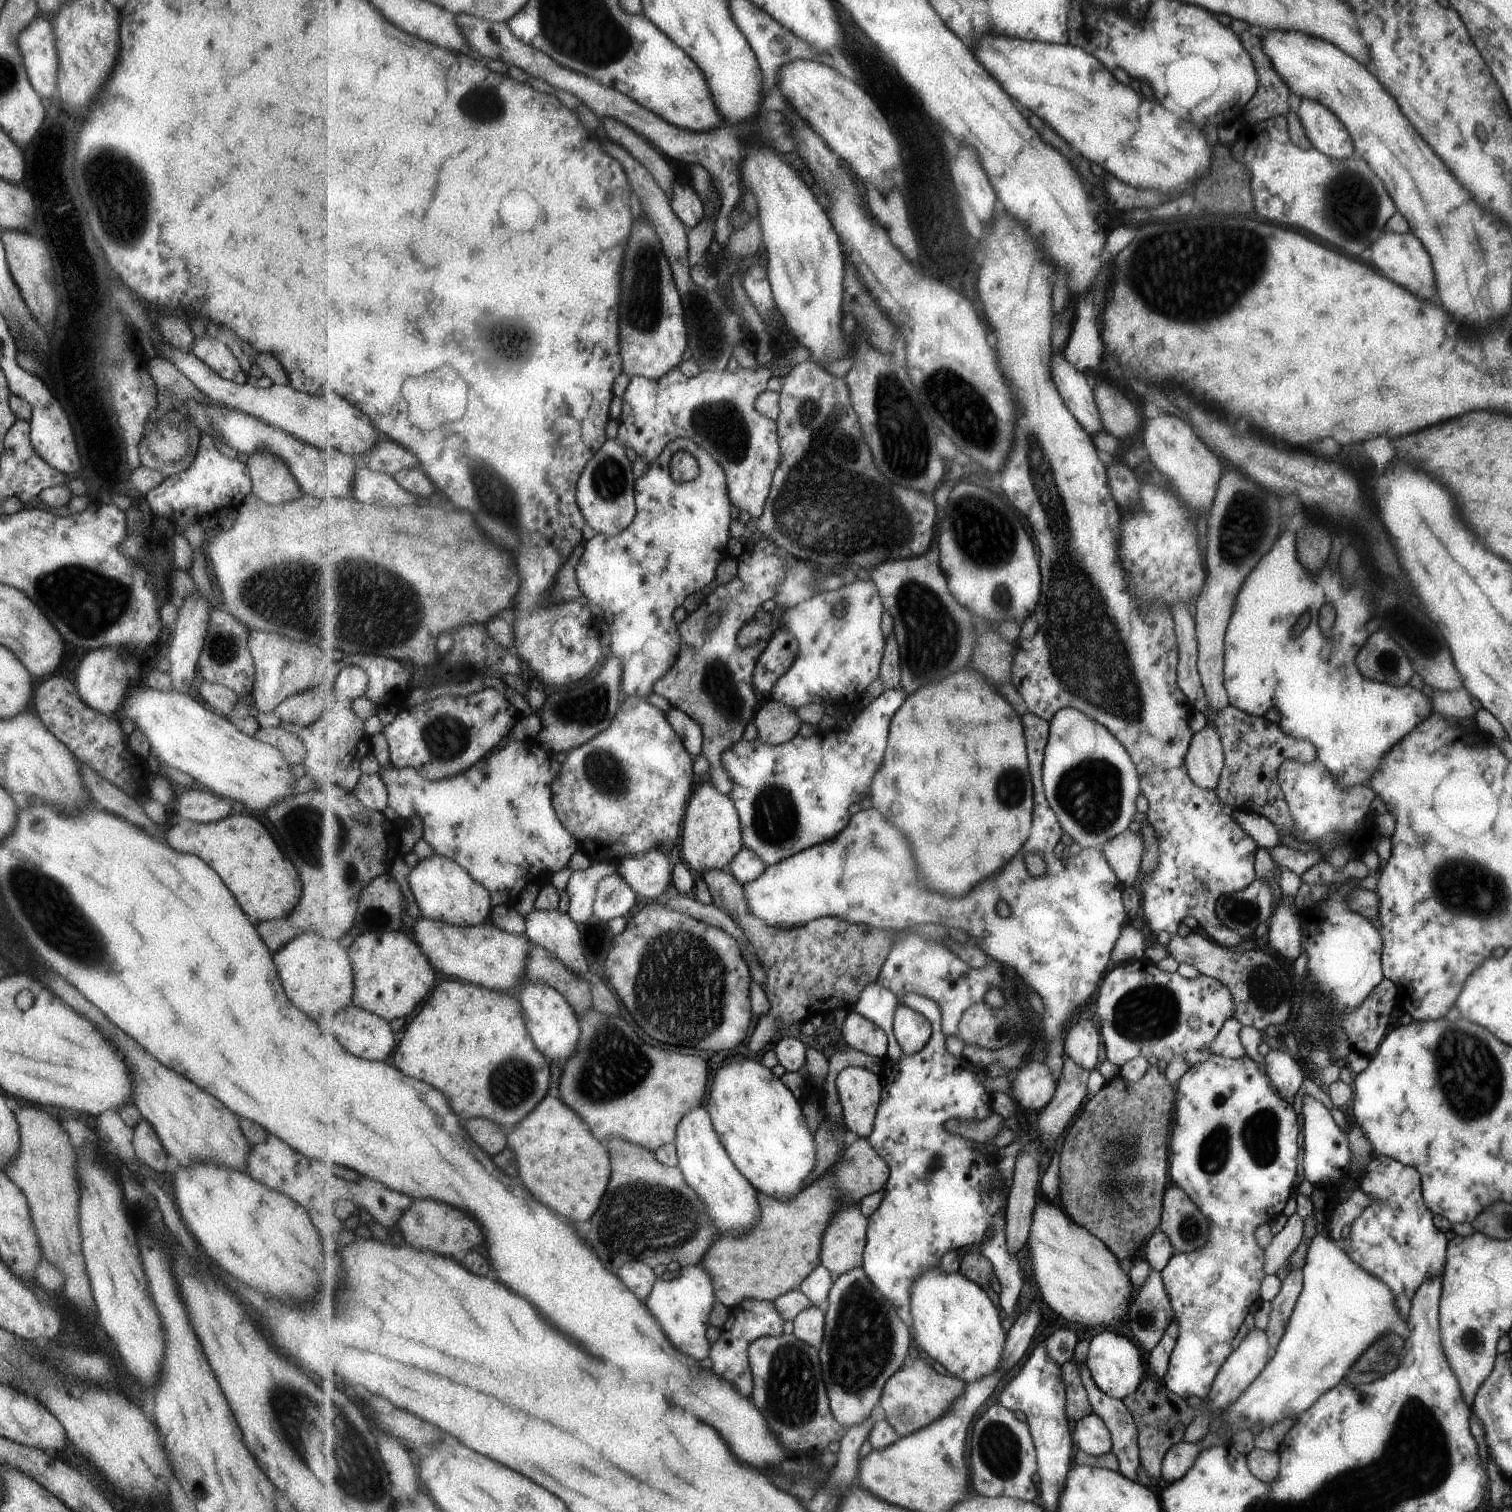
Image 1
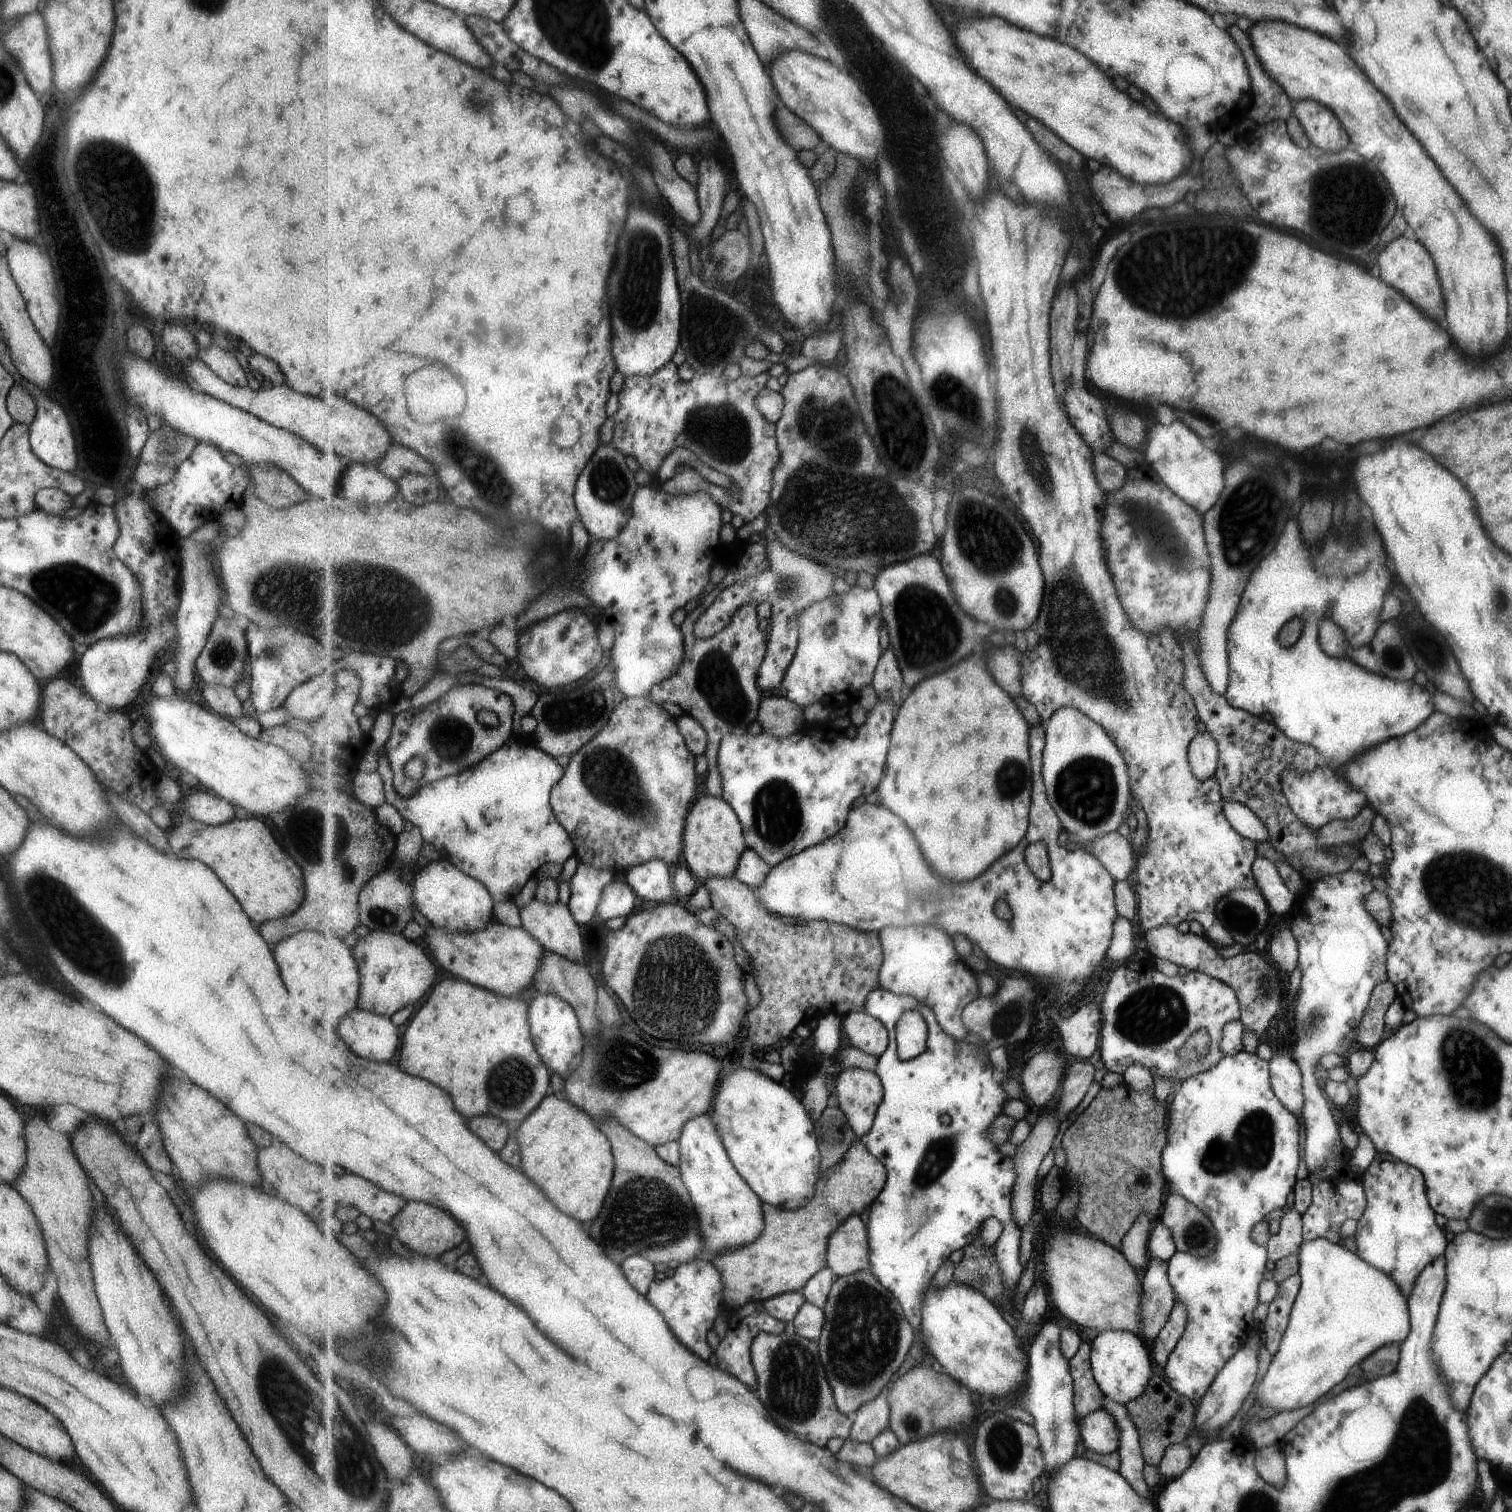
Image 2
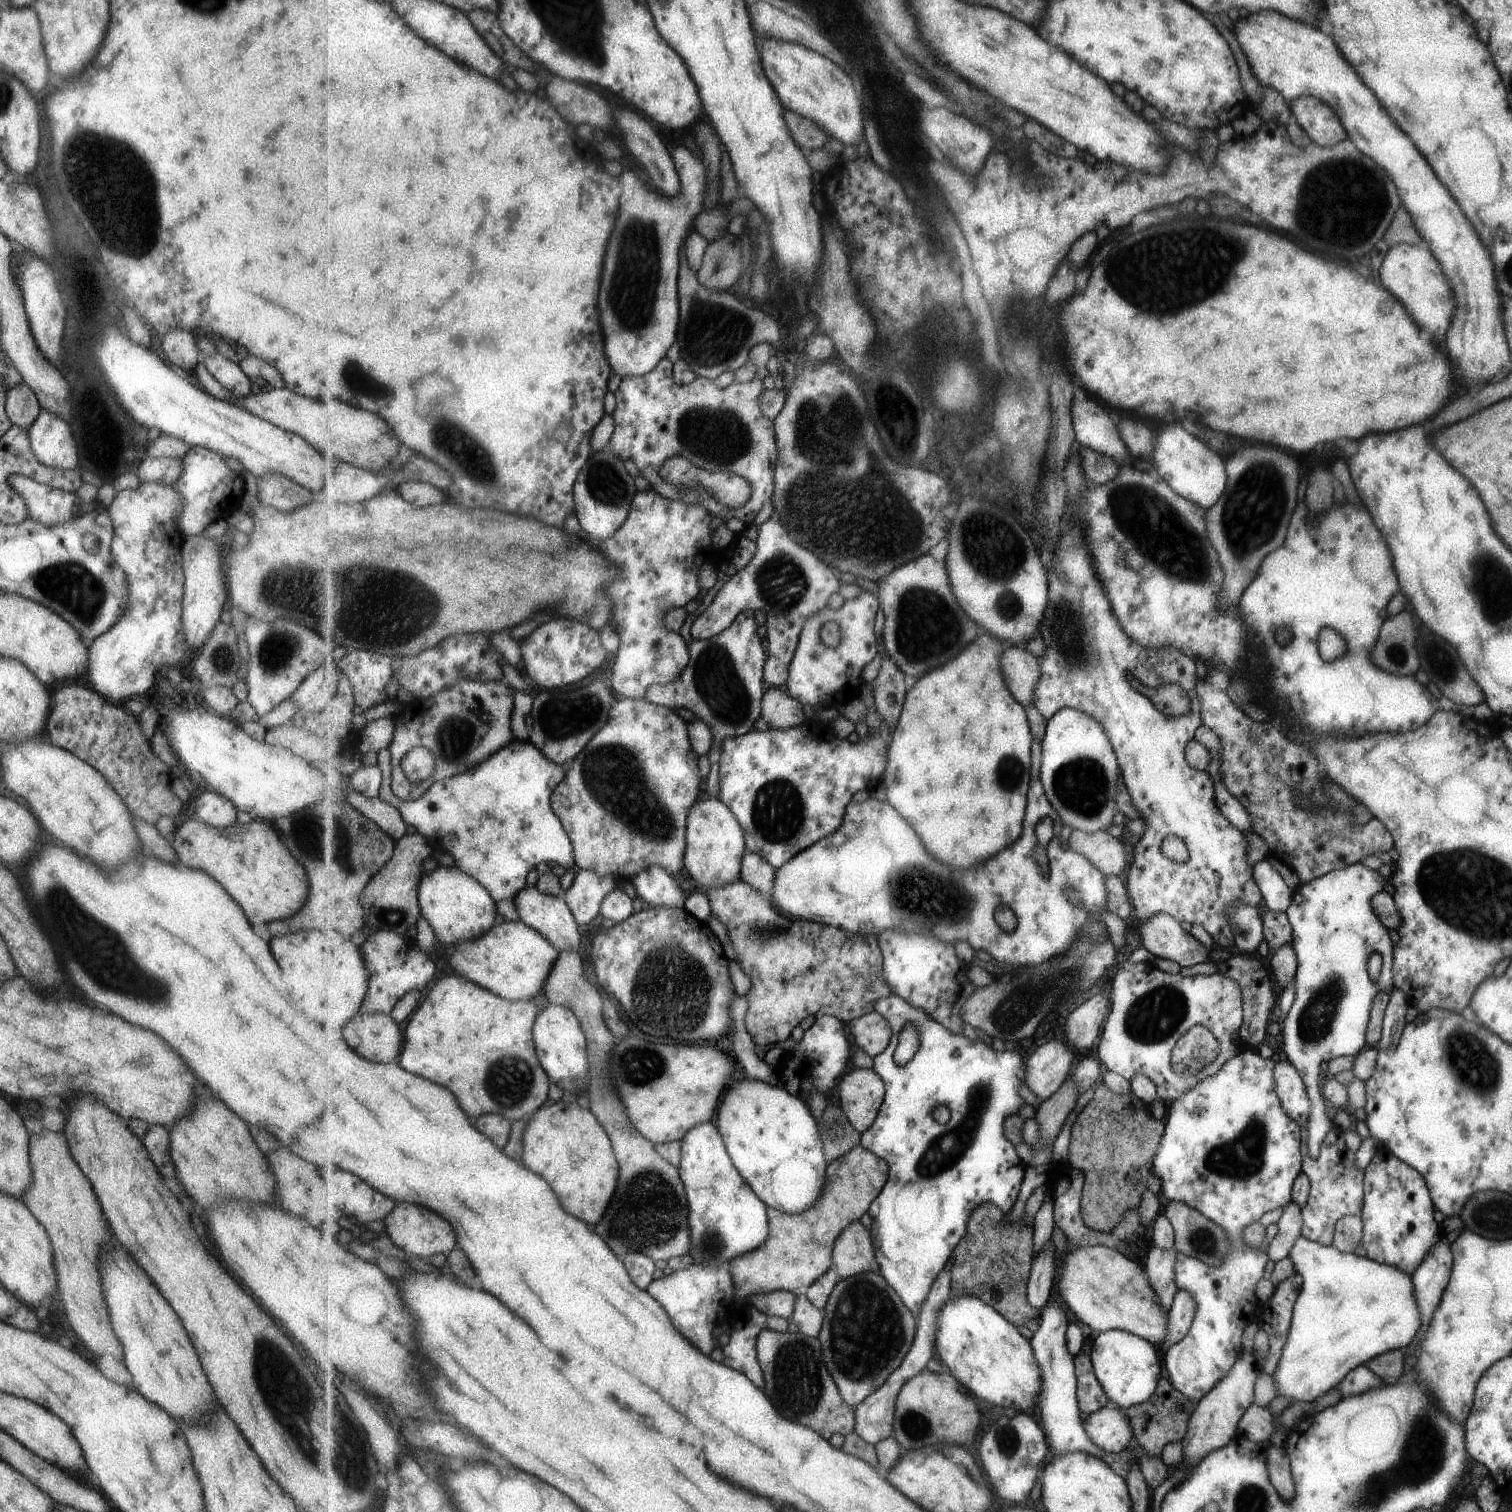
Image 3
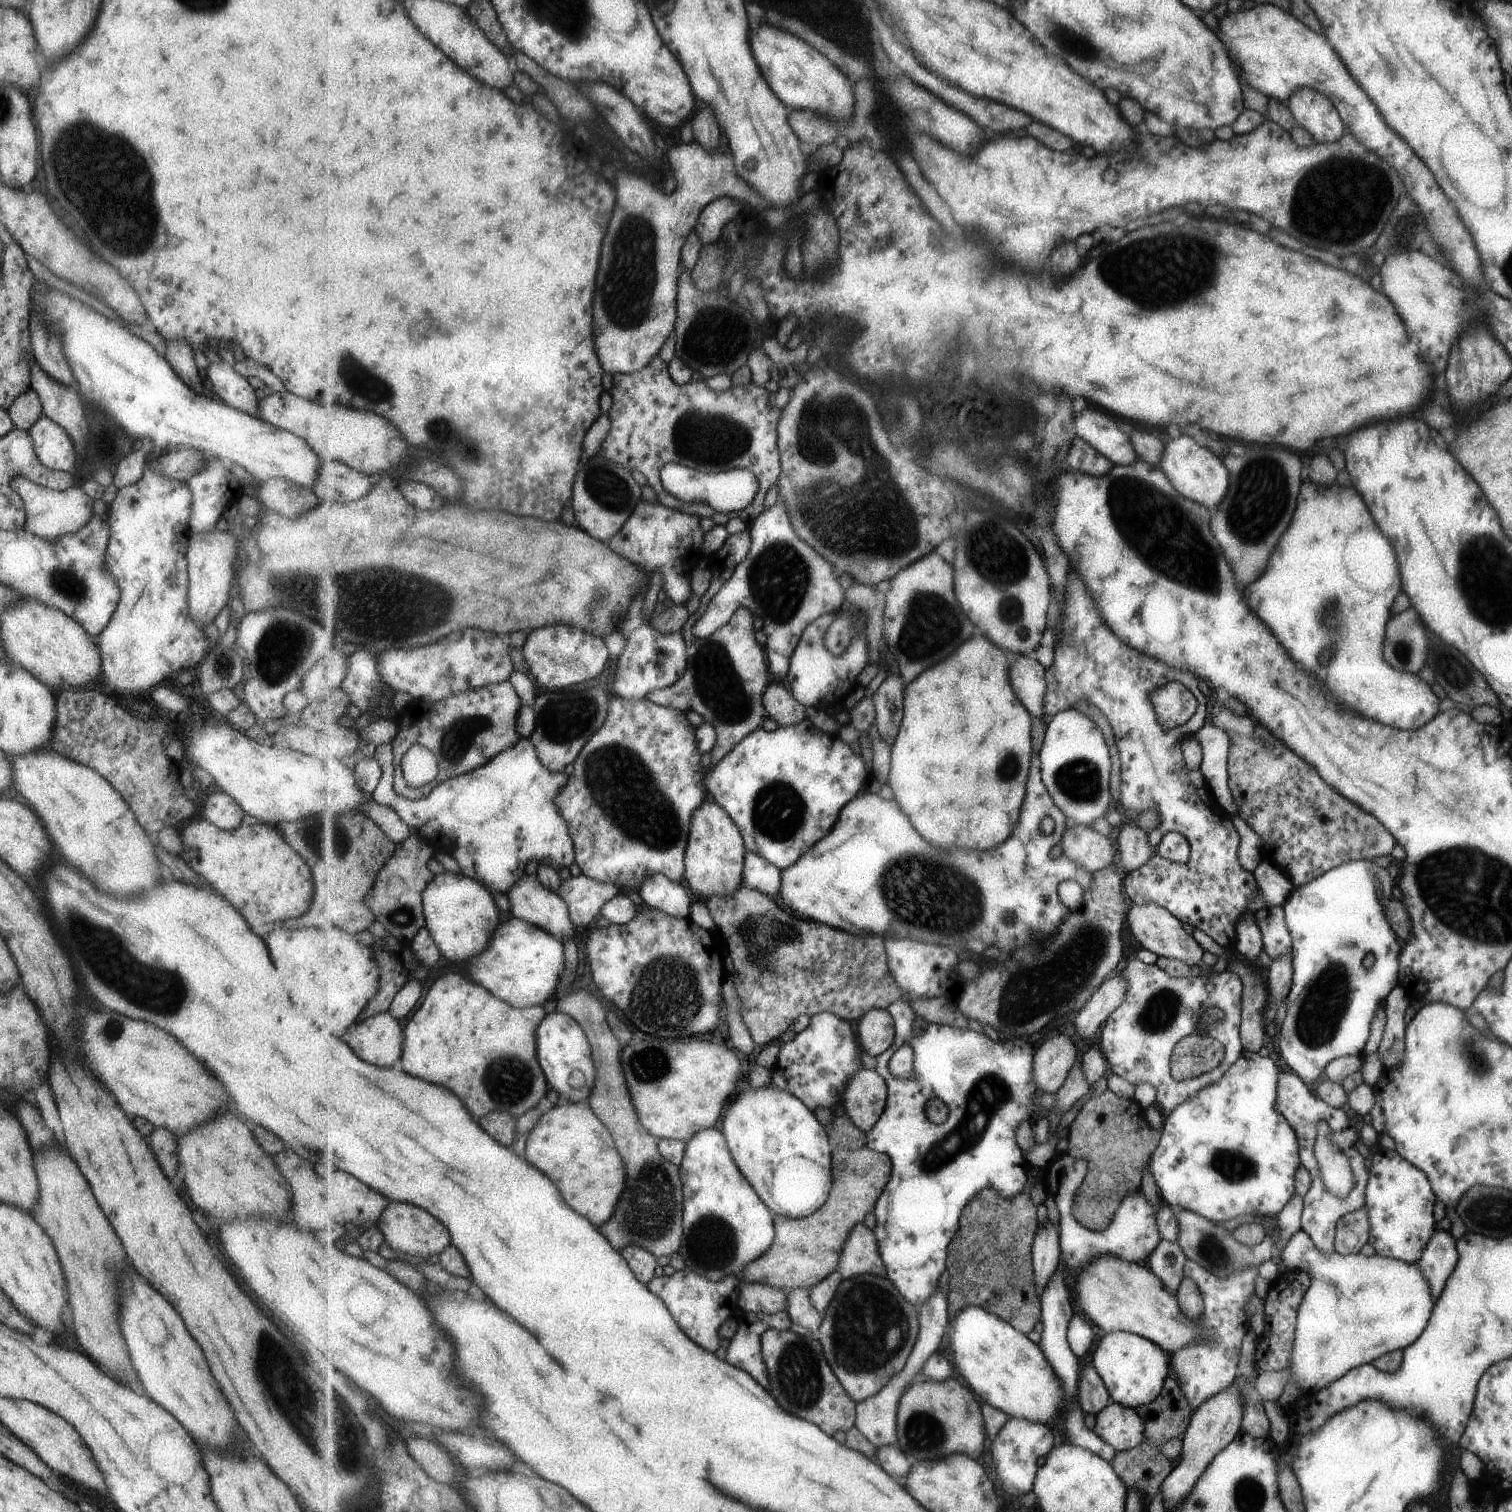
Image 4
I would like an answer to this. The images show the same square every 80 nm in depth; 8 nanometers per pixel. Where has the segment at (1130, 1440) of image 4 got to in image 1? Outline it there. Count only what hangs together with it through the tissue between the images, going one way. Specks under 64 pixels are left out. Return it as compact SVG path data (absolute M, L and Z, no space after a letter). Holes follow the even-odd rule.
M1093 1412L1073 1423L1074 1444L1087 1454L1099 1456L1114 1448L1110 1428L1101 1415Z

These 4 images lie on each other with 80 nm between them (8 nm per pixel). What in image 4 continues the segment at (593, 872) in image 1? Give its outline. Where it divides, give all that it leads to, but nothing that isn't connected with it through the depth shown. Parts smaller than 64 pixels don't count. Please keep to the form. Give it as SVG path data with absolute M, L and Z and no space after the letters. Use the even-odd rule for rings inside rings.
M583 872L563 881L557 890L570 908L571 920L577 928L593 925L603 905L621 892L615 883L599 882Z

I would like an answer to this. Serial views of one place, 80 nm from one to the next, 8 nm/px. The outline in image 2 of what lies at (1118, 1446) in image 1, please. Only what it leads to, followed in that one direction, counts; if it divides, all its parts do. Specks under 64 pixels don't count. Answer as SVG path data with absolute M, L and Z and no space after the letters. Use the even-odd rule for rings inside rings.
M1104 1396L1103 1402L1103 1409L1107 1409L1112 1414L1120 1430L1120 1449L1118 1452L1121 1458L1121 1468L1119 1472L1127 1479L1137 1494L1147 1497L1149 1488L1142 1475L1144 1460L1134 1422L1131 1422L1127 1414L1126 1405L1119 1404L1107 1396Z

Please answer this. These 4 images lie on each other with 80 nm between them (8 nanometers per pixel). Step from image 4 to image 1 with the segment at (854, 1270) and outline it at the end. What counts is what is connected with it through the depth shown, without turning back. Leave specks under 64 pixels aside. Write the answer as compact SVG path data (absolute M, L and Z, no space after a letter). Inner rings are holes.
M859 1205L840 1209L834 1213L829 1228L822 1242L822 1264L825 1265L835 1278L847 1271L864 1266L864 1257L868 1243L869 1219L863 1216Z

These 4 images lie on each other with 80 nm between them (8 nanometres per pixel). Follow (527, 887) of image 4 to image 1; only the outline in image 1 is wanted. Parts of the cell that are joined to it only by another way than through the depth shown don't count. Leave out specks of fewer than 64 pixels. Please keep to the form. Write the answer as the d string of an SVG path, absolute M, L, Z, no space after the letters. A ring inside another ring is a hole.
M536 906L525 916L525 920L525 933L535 945L550 950L580 977L589 976L589 963L581 944L581 931L568 912L545 910Z

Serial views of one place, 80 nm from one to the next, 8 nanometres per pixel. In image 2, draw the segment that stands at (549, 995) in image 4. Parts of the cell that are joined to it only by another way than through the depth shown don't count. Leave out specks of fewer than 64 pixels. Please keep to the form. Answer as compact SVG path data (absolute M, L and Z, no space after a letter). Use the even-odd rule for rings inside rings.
M491 922L483 930L472 933L451 933L431 924L424 937L435 959L451 974L506 997L533 988L535 975L547 952L523 925L512 927L501 922Z

